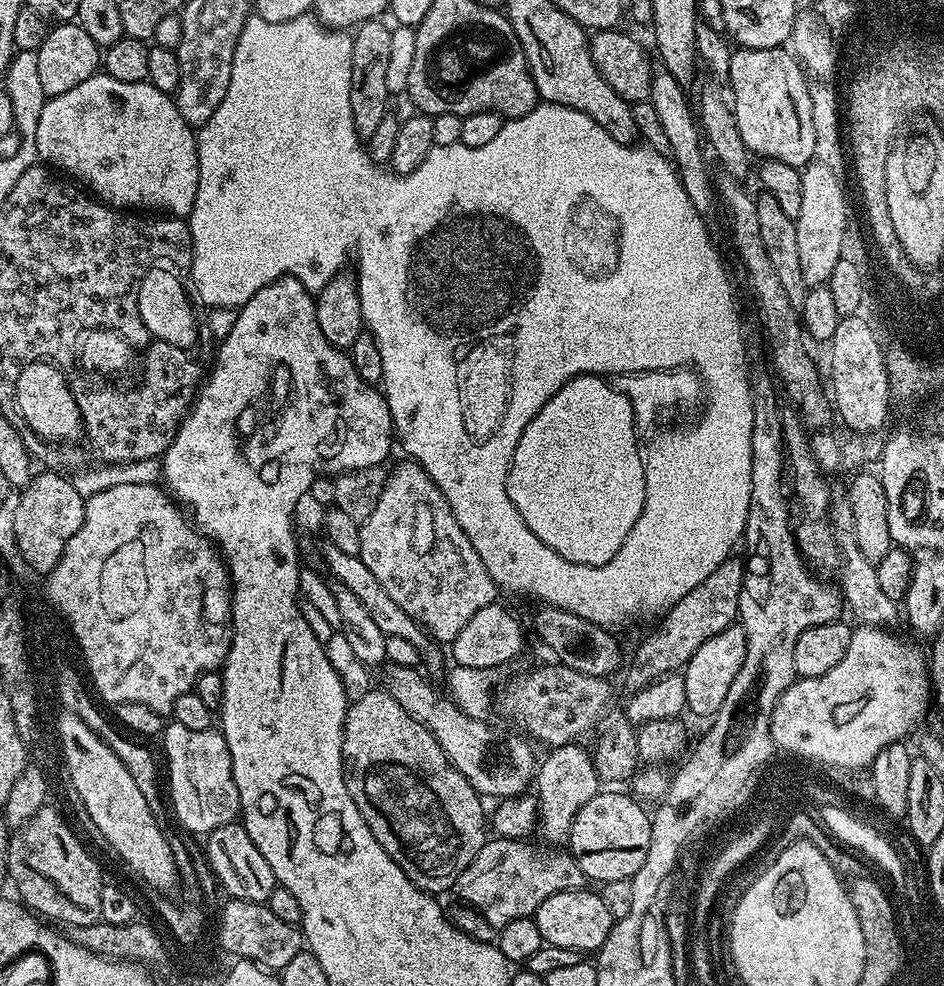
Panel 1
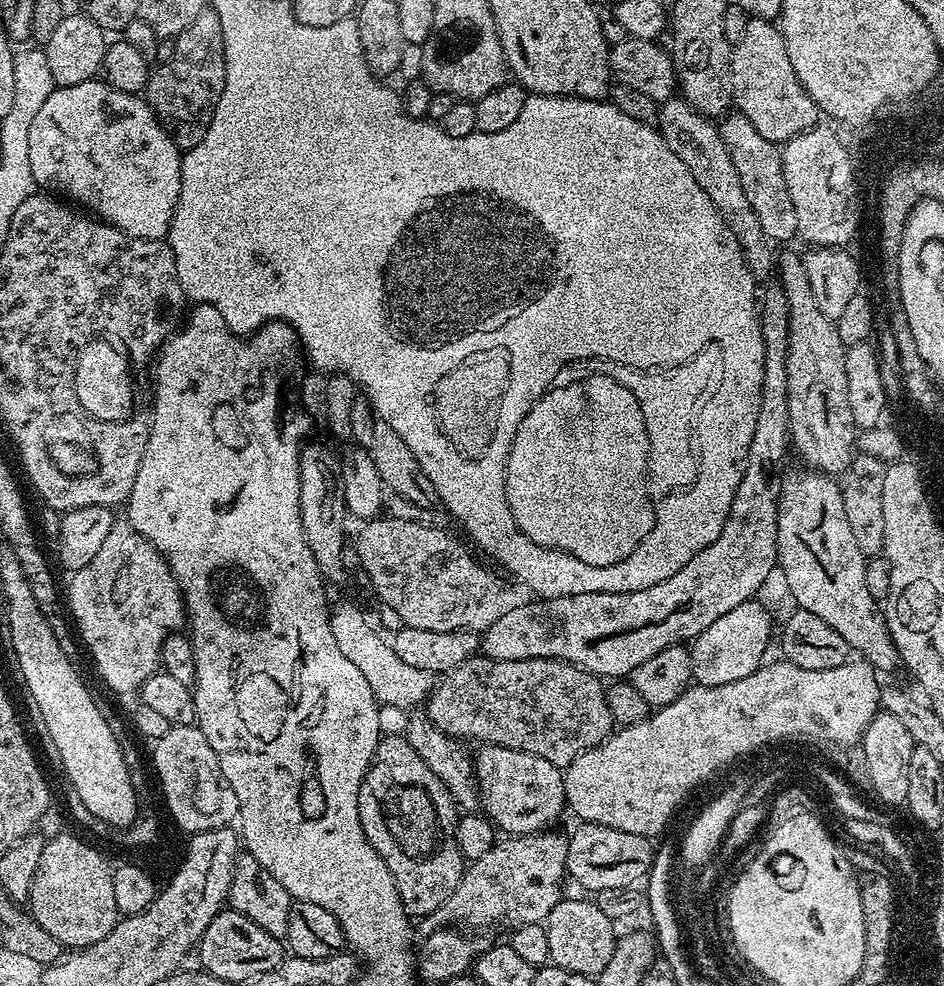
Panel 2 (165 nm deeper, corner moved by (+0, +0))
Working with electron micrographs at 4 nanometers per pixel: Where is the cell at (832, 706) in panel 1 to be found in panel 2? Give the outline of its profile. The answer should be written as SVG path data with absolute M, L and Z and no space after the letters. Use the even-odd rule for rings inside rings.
M776 658L773 664L761 664L750 678L738 678L738 682L726 682L726 686L690 686L677 700L655 709L642 722L617 727L597 748L574 758L574 762L563 769L567 807L577 816L577 821L656 838L667 826L668 819L677 815L676 800L680 800L700 776L708 776L716 764L724 764L725 760L736 756L736 752L752 756L763 744L772 744L775 740L775 744L782 742L790 734L819 736L826 732L831 736L849 737L861 733L880 708L882 684L876 679L876 669L863 658L821 672L802 670L802 666Z

